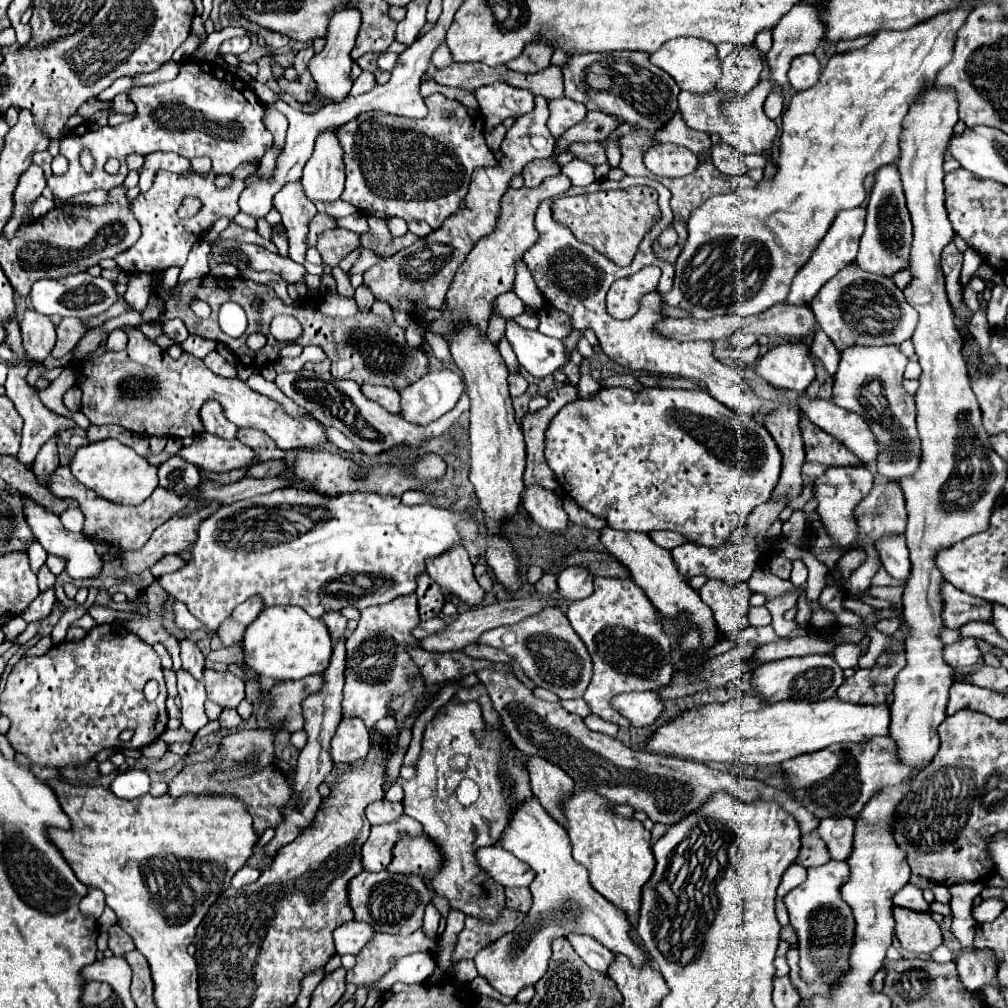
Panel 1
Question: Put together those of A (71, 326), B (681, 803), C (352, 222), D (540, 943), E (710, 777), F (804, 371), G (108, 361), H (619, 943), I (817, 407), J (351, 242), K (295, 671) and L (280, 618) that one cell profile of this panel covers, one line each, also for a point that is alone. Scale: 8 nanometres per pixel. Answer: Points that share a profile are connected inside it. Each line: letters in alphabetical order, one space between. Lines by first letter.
A
B E
C
D H
F
G
I
J
K L

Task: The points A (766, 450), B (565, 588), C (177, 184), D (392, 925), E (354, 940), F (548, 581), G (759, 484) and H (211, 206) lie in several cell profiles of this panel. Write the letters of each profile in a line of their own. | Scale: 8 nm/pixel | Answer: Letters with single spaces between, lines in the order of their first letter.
A G
B
C H
D
E
F

